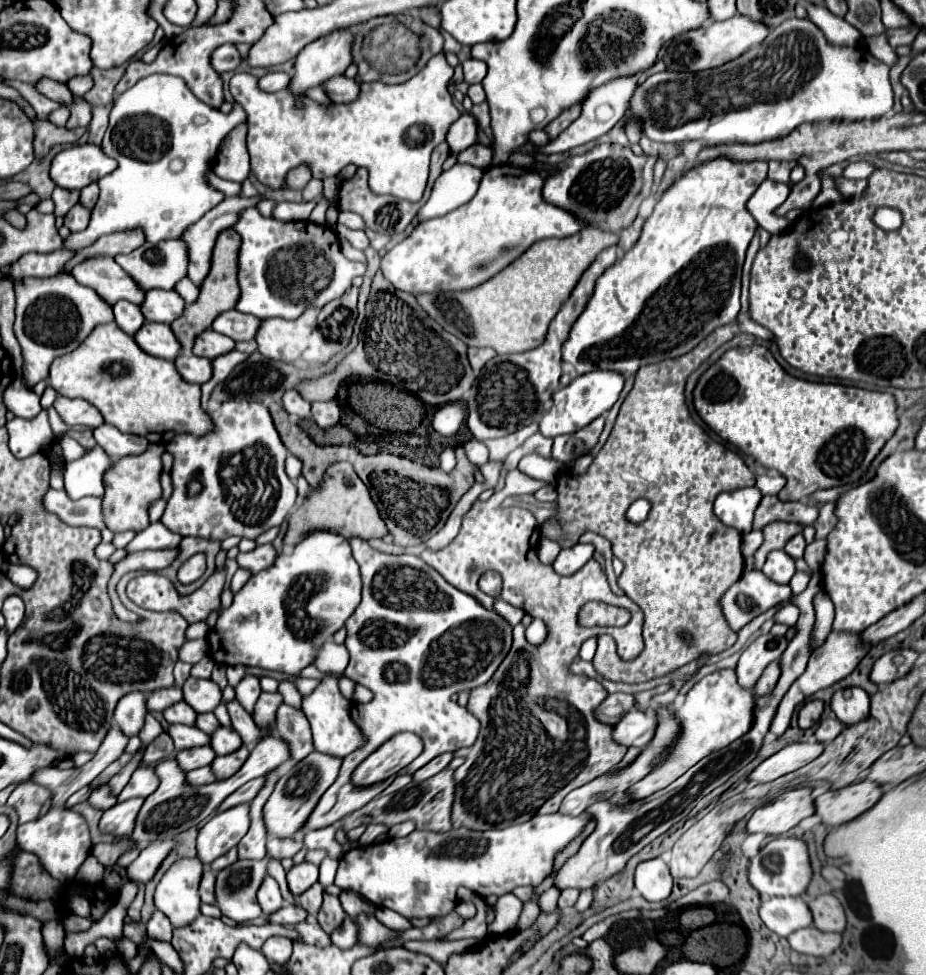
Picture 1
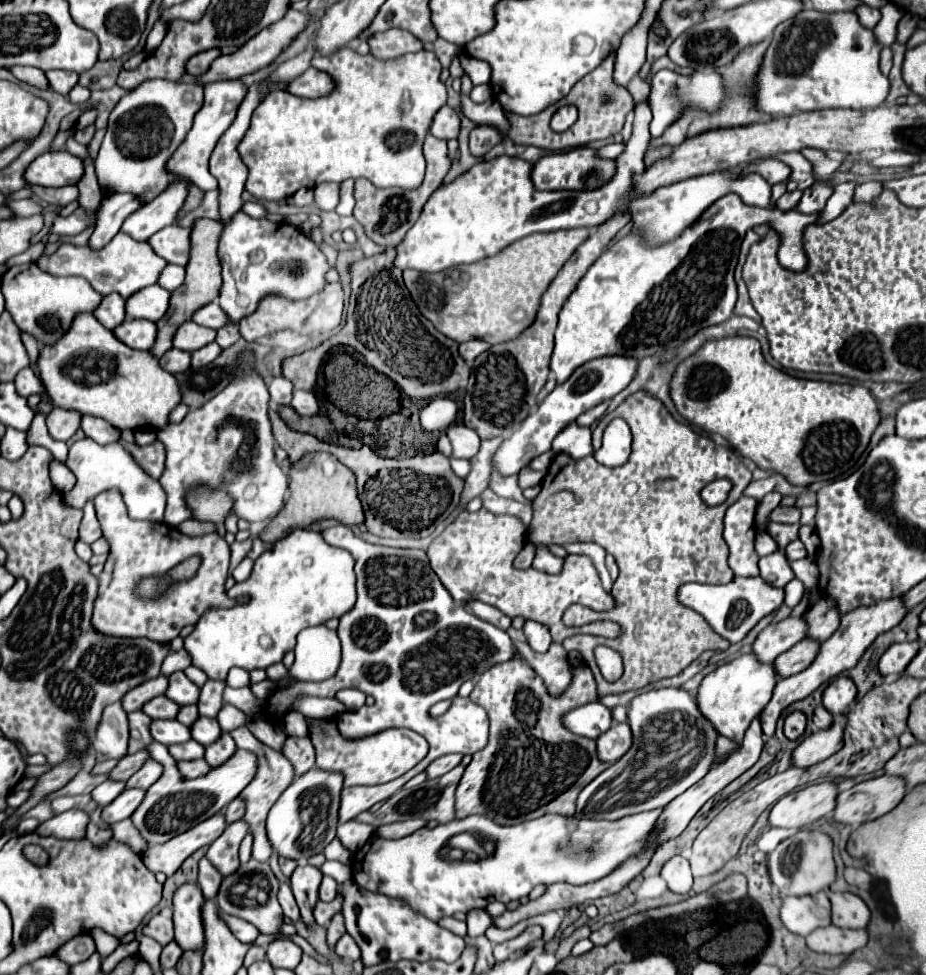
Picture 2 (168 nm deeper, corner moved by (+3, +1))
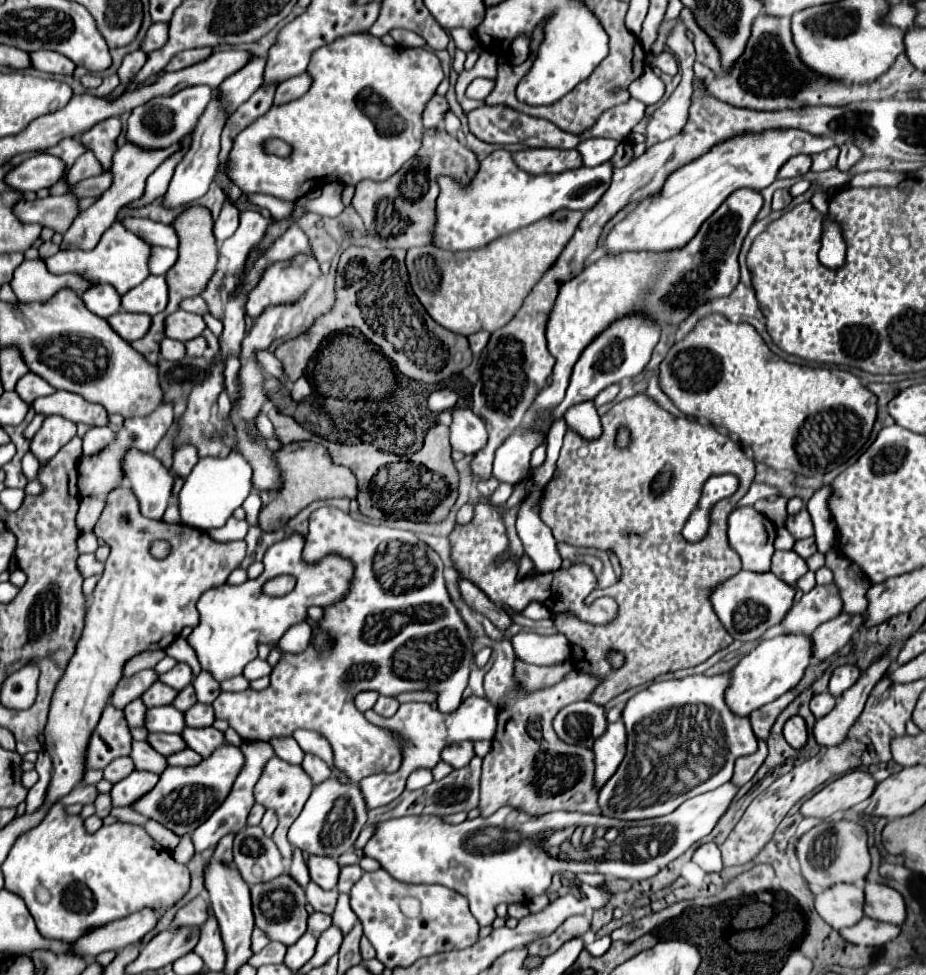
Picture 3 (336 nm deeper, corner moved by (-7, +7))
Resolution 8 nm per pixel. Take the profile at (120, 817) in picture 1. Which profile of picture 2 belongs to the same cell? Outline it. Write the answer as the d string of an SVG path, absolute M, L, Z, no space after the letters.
M137 788L135 790L123 790L111 804L107 804L103 808L103 814L101 814L103 822L111 826L115 822L121 822L121 820L129 818L139 808L143 798L145 798L143 790L137 790Z

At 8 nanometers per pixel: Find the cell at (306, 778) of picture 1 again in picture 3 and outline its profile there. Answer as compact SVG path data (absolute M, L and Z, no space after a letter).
M331 776L329 780L325 780L325 784L313 788L313 794L309 796L303 812L299 814L297 822L293 822L293 826L289 828L289 842L307 854L339 858L353 848L359 832L365 826L367 826L367 806L359 786L341 784L337 778Z

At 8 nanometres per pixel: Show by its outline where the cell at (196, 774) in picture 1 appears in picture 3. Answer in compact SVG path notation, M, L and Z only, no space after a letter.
M189 748L179 750L179 752L171 754L171 756L167 756L167 764L169 766L193 766L197 762L201 762L201 756L193 754L193 750L189 750Z

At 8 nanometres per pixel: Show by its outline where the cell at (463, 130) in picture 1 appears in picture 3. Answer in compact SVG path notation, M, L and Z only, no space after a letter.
M435 94L427 104L425 104L425 110L421 114L423 118L423 126L425 128L439 128L443 124L443 114L449 110L449 104L443 96Z

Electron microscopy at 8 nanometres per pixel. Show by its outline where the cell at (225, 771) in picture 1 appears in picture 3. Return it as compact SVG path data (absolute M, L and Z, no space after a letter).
M211 726L209 728L183 728L181 738L187 744L187 748L195 750L203 758L207 758L217 746L223 744L223 732Z

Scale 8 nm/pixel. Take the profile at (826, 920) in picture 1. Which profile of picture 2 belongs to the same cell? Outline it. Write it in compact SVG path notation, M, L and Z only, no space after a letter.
M831 892L831 924L837 928L865 928L869 922L869 908L865 902L849 892Z

